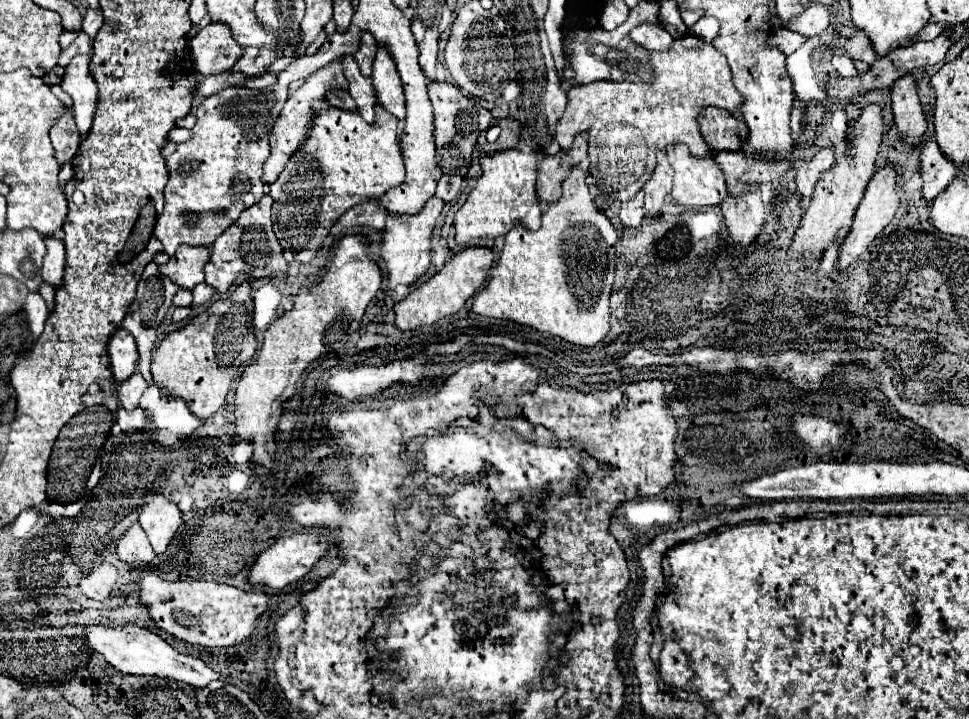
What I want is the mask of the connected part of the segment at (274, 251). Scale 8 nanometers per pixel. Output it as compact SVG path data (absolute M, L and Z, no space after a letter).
M264 196L258 204L250 206L242 216L218 236L212 244L212 254L210 262L206 264L206 282L214 286L220 292L226 292L234 280L240 276L250 276L250 278L264 278L264 276L284 276L288 274L288 264L282 256L282 246L272 230L272 218L270 218L270 208L272 208L272 198Z

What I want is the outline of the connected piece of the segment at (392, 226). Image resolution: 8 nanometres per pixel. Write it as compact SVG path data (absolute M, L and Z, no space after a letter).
M436 194L424 204L422 212L416 216L388 216L386 228L384 228L384 246L380 250L380 256L386 262L388 274L390 274L390 288L398 288L400 284L410 286L418 276L422 276L430 266L430 238L432 228L436 224L436 218L440 216L444 208L444 200Z

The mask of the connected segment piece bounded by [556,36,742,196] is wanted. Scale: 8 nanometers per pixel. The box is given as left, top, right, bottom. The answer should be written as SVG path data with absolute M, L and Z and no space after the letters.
M698 36L676 38L672 46L662 52L640 48L646 52L652 72L664 72L664 80L650 84L598 80L594 84L572 86L568 90L566 110L556 124L556 140L562 148L572 146L576 132L592 130L588 144L588 156L592 160L590 174L598 178L596 184L604 194L614 192L614 196L620 196L620 192L630 186L630 196L634 196L656 166L656 148L666 150L676 142L684 142L694 156L708 154L710 148L698 128L702 108L712 104L736 116L742 102L732 84L726 56Z

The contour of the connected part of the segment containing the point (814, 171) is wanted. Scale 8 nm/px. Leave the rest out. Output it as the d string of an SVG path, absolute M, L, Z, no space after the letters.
M834 146L822 148L814 158L802 164L802 168L796 174L796 192L804 198L812 196L812 190L820 178L820 174L834 164Z

